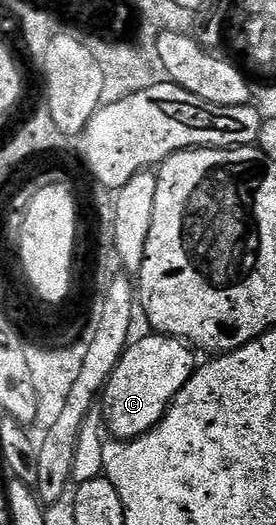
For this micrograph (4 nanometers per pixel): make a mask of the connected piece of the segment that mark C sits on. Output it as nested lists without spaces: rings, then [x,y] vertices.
[[[156,331],[148,335],[150,337],[141,337],[138,341],[136,338],[126,348],[115,371],[111,371],[99,403],[103,410],[104,428],[110,434],[113,432],[114,438],[123,441],[131,441],[154,429],[165,418],[169,404],[199,367],[198,354],[180,337],[169,337]]]

